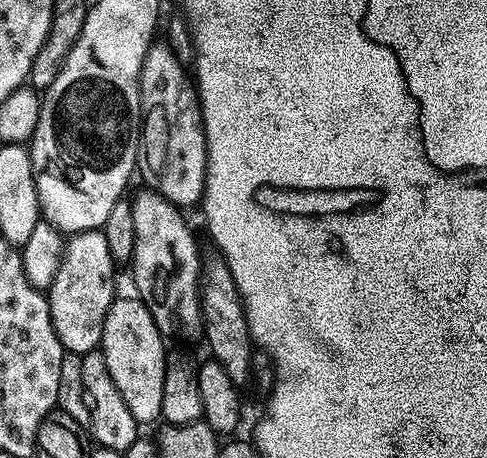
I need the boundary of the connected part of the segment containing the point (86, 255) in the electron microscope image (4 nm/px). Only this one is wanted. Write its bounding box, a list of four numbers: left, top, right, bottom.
[47,229,117,356]

